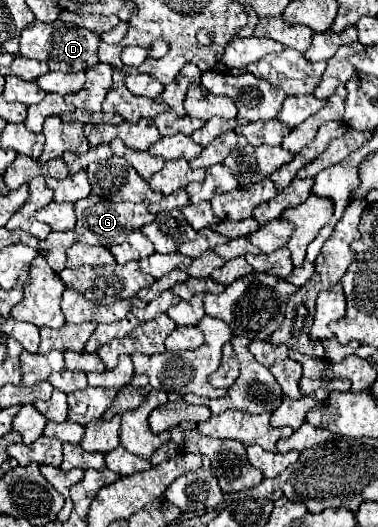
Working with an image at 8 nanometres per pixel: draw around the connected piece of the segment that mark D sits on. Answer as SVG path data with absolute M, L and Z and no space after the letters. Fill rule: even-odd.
M35 20L21 32L19 54L25 58L35 58L35 60L47 62L49 68L57 70L57 72L81 72L81 70L89 70L95 64L99 64L99 58L97 58L99 42L101 42L99 36L95 36L93 32L87 32L85 28L79 28L75 24L67 24L63 20L55 20L51 24Z

